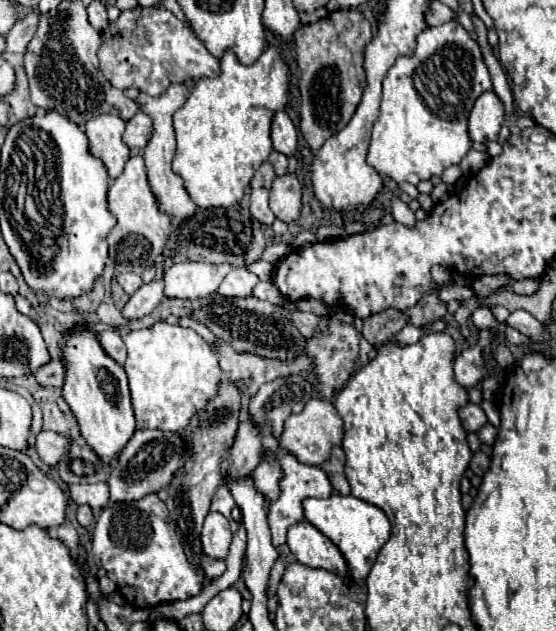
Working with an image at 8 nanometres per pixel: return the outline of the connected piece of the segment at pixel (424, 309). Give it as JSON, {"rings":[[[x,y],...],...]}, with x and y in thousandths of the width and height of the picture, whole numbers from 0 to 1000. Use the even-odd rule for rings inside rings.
{"rings":[[[784,455],[784,464],[766,466],[745,488],[730,494],[745,517],[763,517],[802,501],[802,485],[788,475],[790,460],[791,455]]]}

